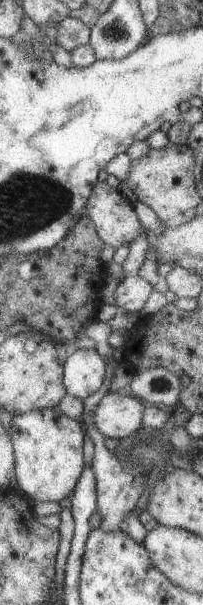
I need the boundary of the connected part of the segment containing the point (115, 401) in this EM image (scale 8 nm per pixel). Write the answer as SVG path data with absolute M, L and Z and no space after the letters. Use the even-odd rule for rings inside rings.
M106 392L93 407L93 427L105 438L121 440L142 427L144 404L136 397Z

